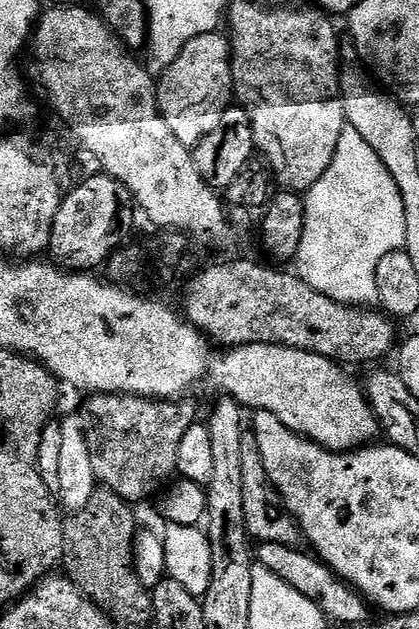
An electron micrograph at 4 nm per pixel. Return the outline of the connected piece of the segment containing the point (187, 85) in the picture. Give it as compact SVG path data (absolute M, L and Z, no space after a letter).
M221 32L200 35L200 39L192 39L184 51L180 51L180 59L172 63L157 82L158 109L162 113L164 123L188 147L199 145L212 131L216 131L216 123L220 123L220 115L232 105L232 82L230 80L230 43Z

